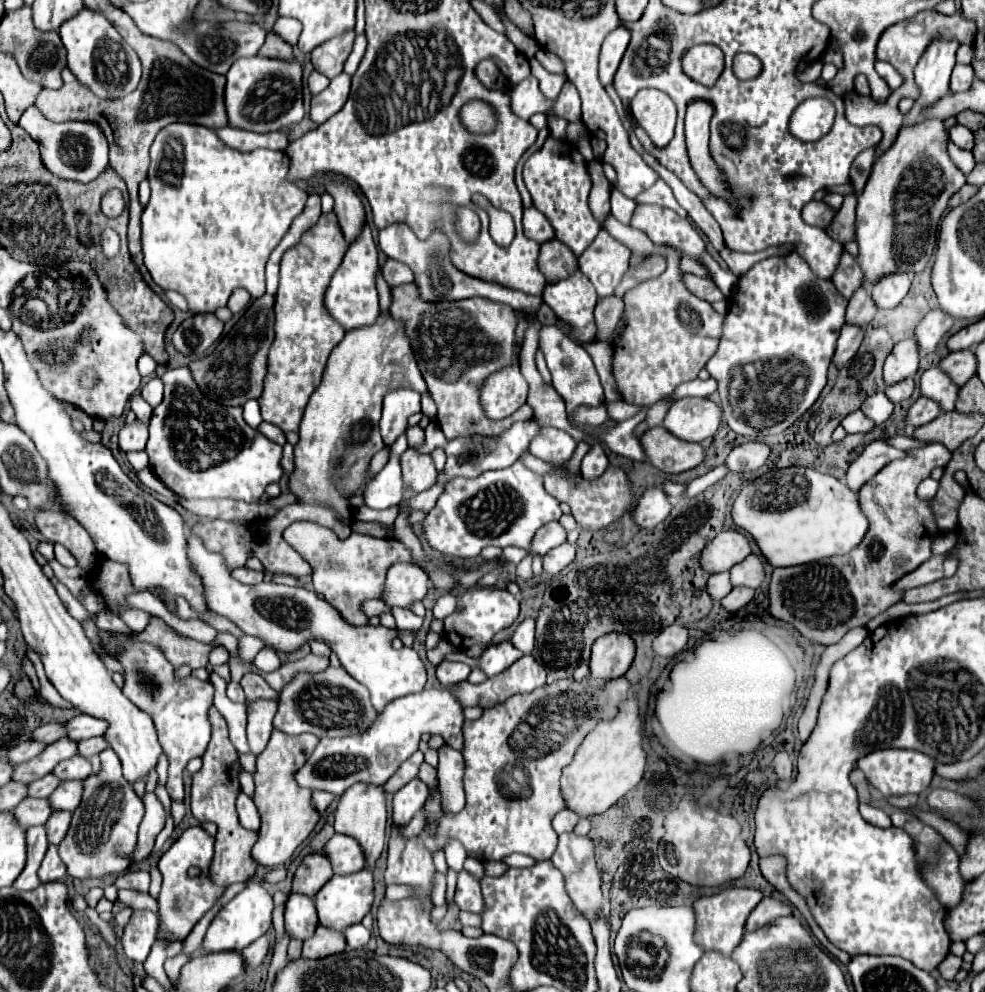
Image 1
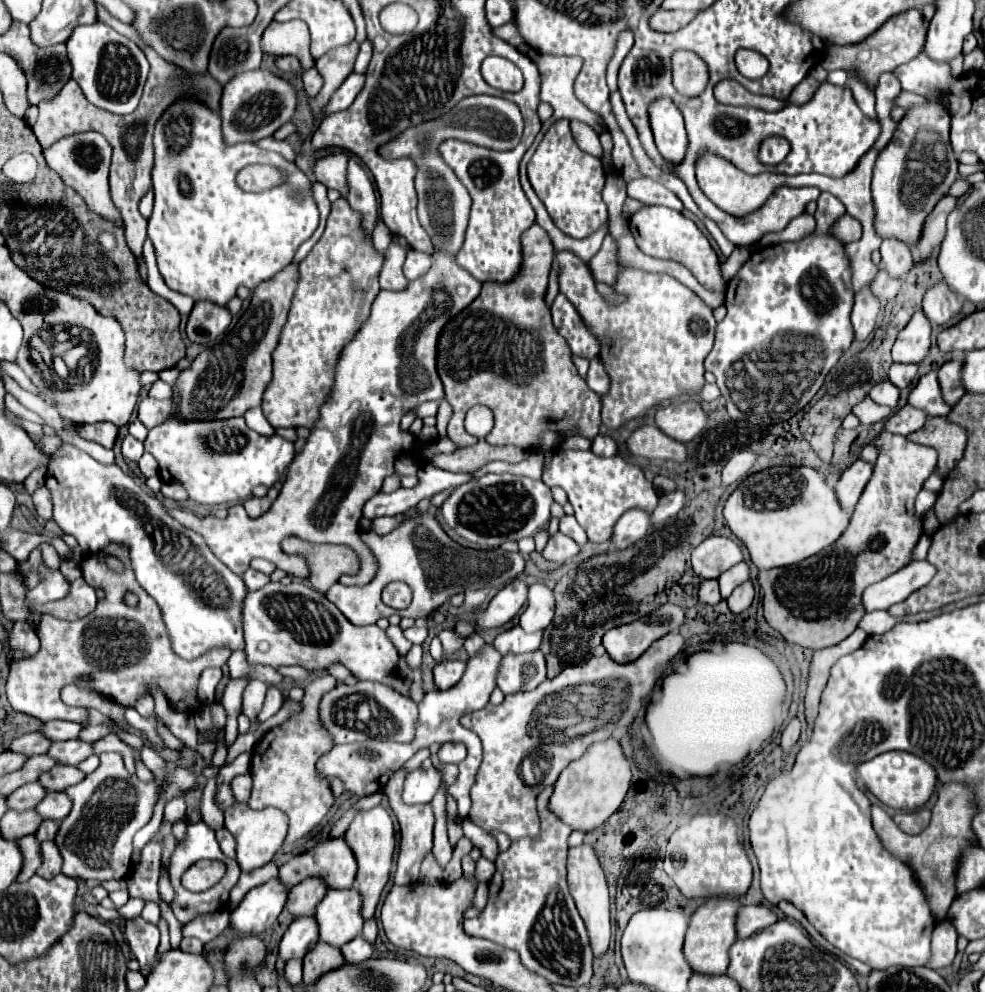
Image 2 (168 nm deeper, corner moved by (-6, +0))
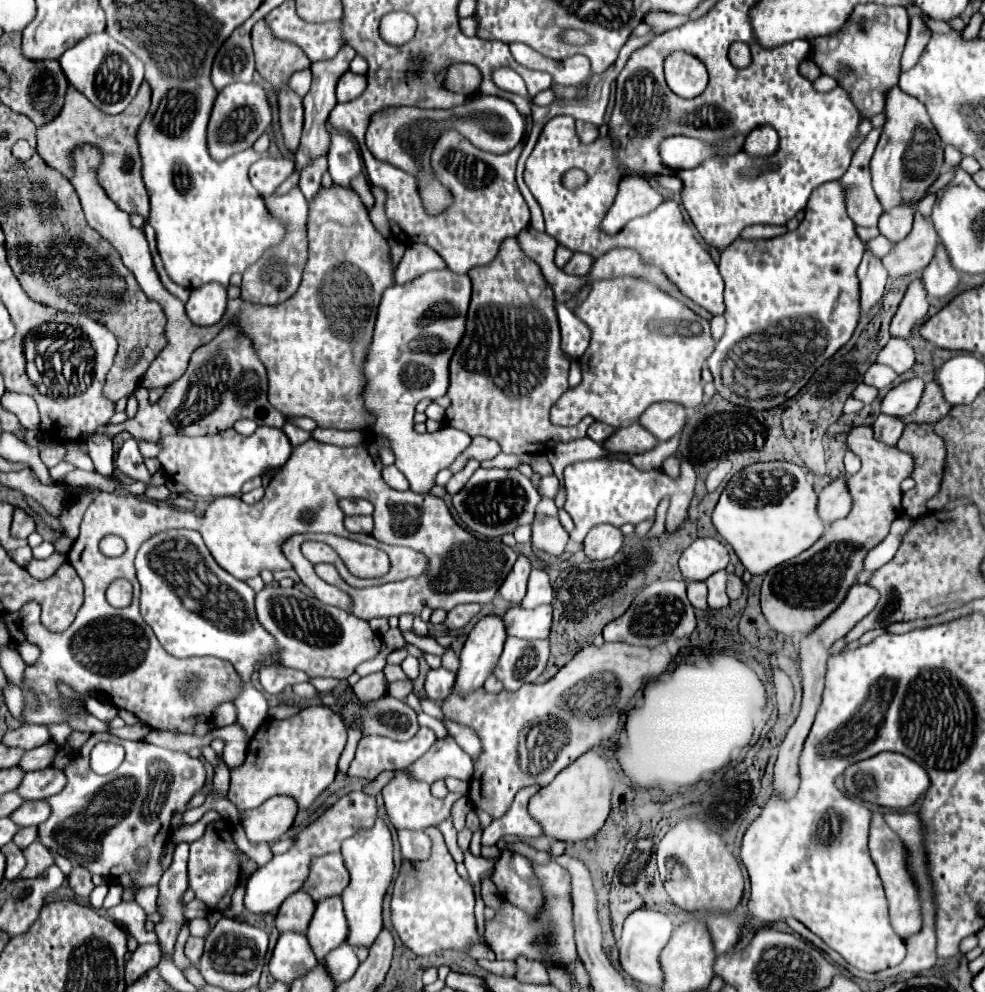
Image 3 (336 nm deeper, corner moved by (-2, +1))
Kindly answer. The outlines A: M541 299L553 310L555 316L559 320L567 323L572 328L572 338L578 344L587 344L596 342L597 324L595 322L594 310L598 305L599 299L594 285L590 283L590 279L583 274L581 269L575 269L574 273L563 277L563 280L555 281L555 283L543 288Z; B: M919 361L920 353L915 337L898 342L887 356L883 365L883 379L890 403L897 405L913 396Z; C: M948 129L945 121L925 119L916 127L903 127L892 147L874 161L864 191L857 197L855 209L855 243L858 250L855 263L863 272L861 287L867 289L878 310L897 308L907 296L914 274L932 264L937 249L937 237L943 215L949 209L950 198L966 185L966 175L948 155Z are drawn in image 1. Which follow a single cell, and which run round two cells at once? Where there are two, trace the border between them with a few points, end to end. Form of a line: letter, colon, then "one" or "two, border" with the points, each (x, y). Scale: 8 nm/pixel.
A: one
B: two, border (913, 378), (911, 376), (885, 387)
C: two, border (913, 274), (911, 272), (887, 274), (867, 289)

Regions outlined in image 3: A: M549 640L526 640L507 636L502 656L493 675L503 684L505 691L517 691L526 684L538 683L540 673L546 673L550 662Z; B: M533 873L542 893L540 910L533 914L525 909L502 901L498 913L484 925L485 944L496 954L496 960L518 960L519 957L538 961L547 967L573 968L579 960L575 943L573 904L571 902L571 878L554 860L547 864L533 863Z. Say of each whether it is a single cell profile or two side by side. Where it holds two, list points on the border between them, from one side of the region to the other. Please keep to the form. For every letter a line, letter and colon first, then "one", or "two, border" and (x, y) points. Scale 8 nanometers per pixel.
A: one
B: one

